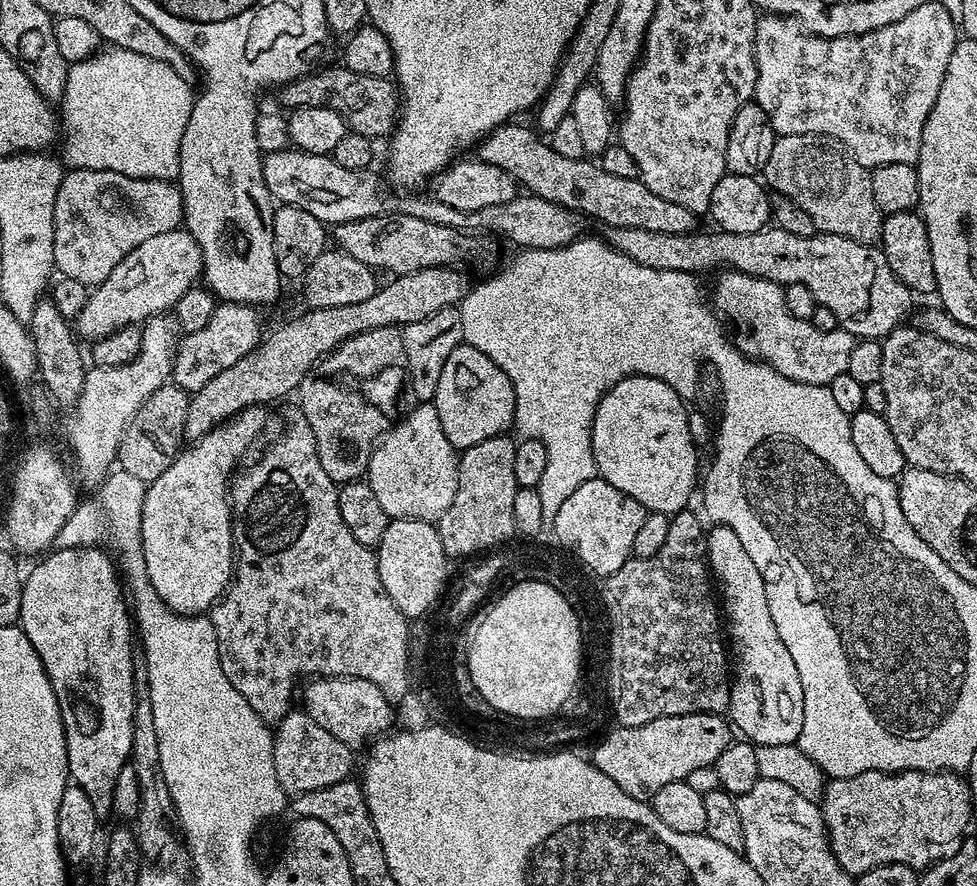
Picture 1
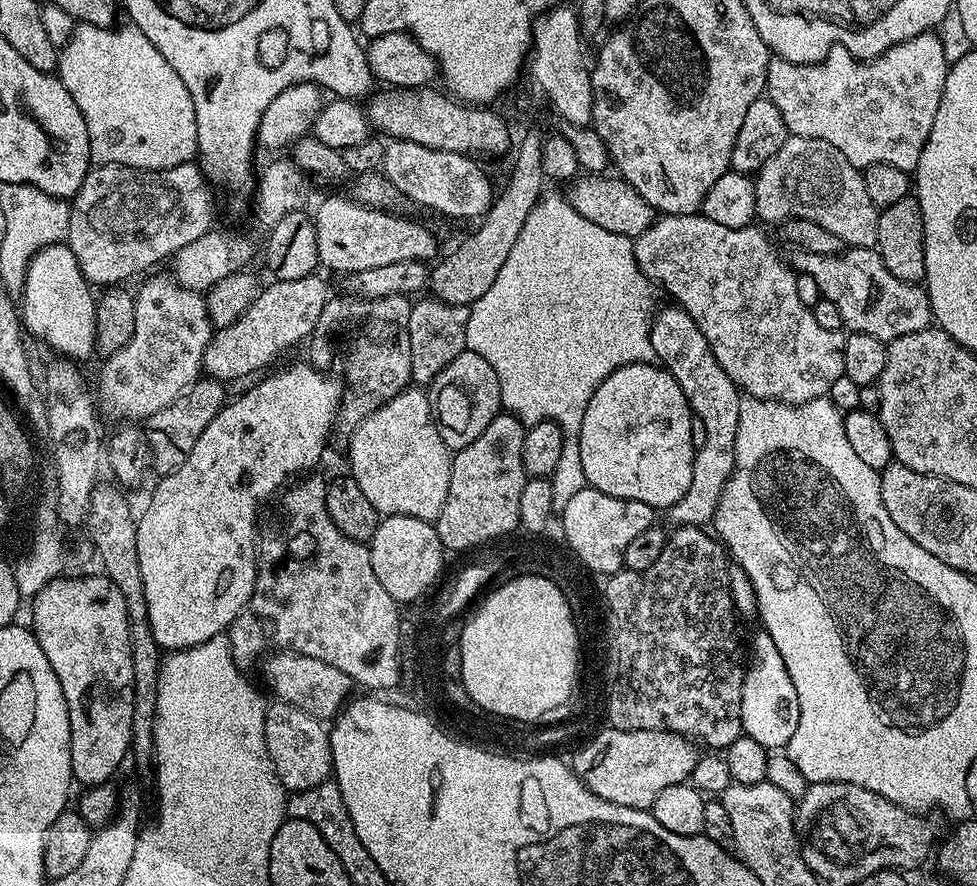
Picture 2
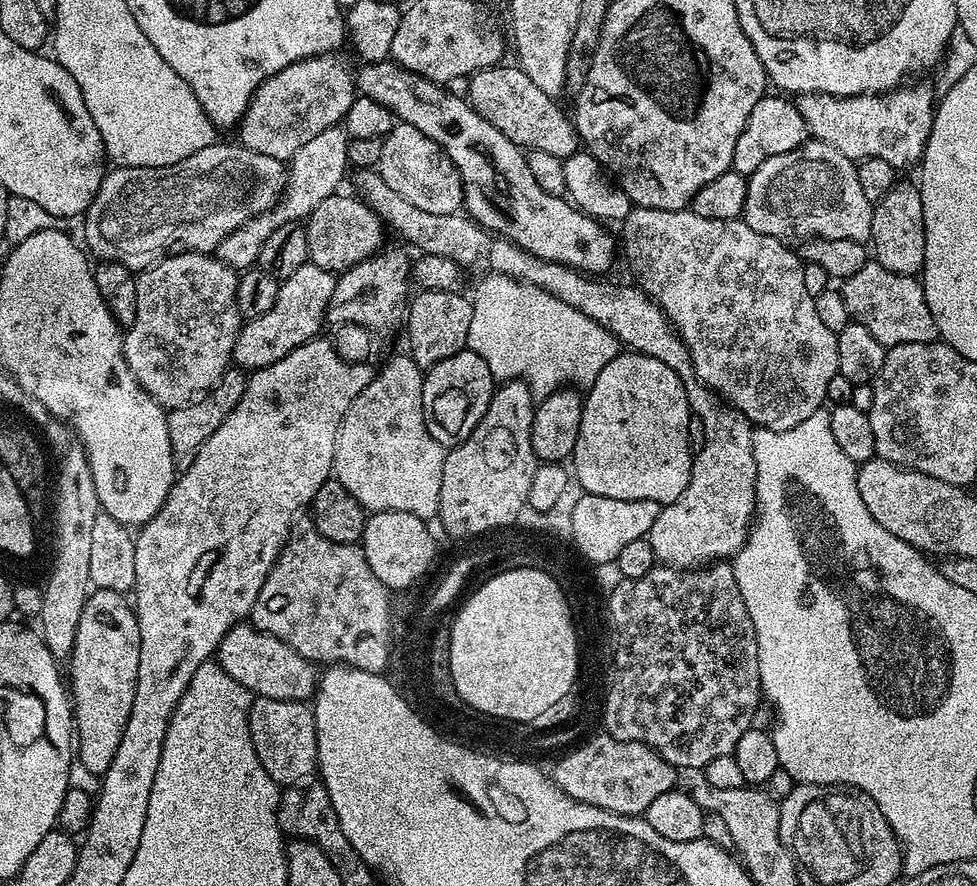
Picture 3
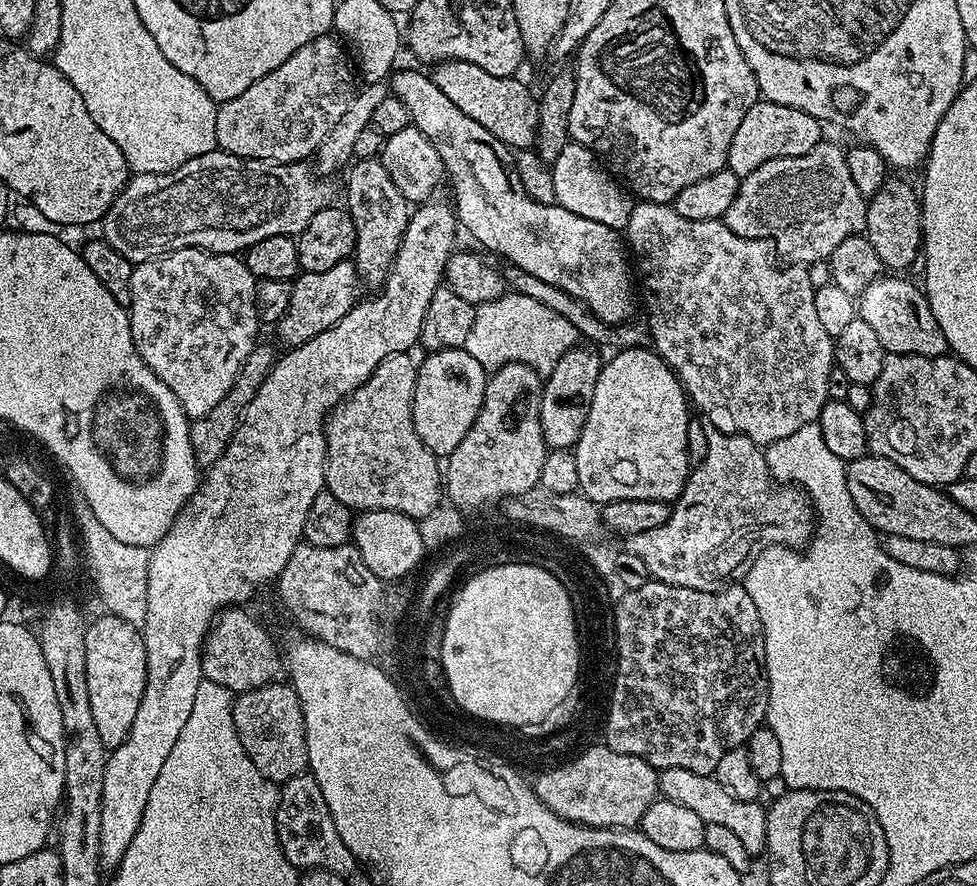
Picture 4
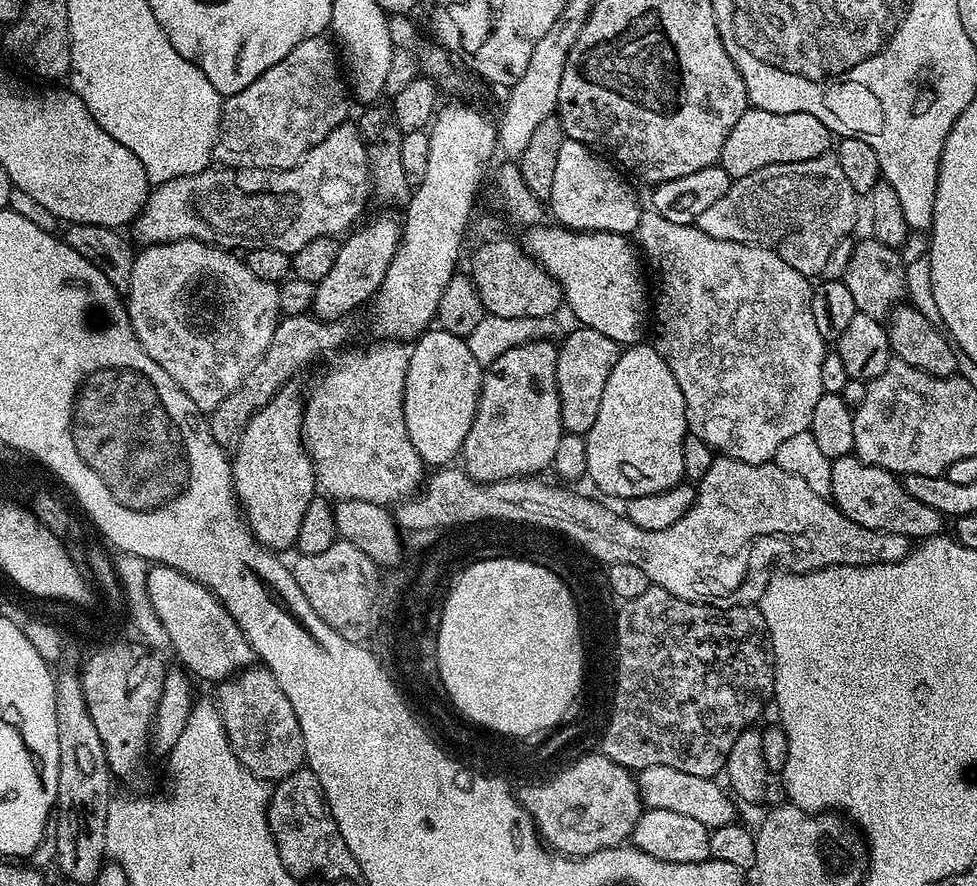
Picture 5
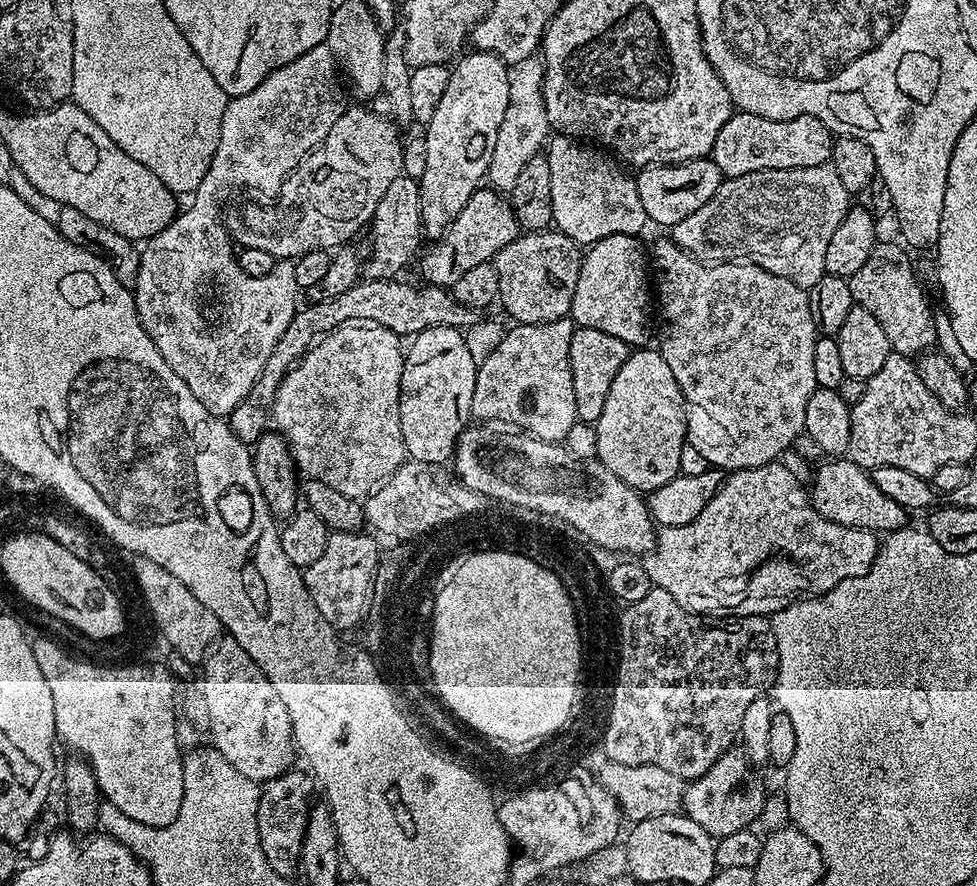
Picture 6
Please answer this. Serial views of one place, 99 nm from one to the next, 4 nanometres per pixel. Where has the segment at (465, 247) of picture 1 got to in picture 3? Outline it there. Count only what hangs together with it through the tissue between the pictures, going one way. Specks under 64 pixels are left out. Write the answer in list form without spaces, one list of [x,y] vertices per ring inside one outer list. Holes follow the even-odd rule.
[[[335,194],[320,202],[307,216],[304,229],[309,261],[333,274],[344,272],[350,266],[358,266],[358,262],[370,258],[386,244],[384,221],[370,205],[352,194]]]

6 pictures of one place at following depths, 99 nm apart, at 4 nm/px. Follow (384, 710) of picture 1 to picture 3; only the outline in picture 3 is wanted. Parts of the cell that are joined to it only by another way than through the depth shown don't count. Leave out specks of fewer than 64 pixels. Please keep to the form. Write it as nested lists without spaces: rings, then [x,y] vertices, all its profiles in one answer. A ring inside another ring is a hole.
[[[248,622],[234,625],[222,638],[218,649],[218,663],[222,670],[226,670],[226,674],[230,674],[230,678],[234,678],[234,682],[246,686],[253,697],[308,702],[316,695],[317,665],[286,646],[286,642],[274,638],[269,632],[259,632]]]

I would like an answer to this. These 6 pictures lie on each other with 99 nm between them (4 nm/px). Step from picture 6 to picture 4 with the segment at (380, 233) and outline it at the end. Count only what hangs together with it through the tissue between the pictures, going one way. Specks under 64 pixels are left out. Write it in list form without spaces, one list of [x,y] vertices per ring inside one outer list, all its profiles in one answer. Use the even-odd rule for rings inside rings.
[[[351,259],[338,262],[338,266],[330,266],[330,270],[300,272],[291,281],[291,285],[290,306],[286,308],[286,314],[278,325],[280,340],[288,348],[296,348],[310,338],[322,334],[322,330],[330,330],[330,326],[341,320],[362,296],[362,281]]]

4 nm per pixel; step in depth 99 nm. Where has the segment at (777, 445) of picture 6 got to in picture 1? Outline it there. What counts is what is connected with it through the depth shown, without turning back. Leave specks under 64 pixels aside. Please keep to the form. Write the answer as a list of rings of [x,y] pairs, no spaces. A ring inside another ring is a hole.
[[[731,270],[721,271],[717,276],[720,277],[716,280],[716,289],[710,292],[711,307],[729,325],[731,325],[730,323],[736,324],[734,343],[745,356],[749,358],[759,357],[761,361],[768,363],[774,370],[778,370],[778,374],[782,374],[799,384],[822,384],[826,386],[830,382],[834,382],[834,378],[838,378],[838,374],[847,372],[850,366],[850,352],[854,350],[857,337],[843,330],[823,332],[818,330],[818,326],[812,324],[811,319],[803,320],[795,317],[787,309],[784,301],[784,288],[779,284]]]

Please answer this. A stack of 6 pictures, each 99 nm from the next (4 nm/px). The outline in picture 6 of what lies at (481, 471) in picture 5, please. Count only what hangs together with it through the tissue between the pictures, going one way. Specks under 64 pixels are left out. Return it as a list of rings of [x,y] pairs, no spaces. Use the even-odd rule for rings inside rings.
[[[571,319],[555,320],[554,322],[546,322],[545,324],[516,324],[509,327],[503,338],[498,342],[498,346],[494,346],[494,350],[490,350],[490,354],[486,354],[484,360],[479,361],[476,369],[476,377],[474,378],[474,402],[472,403],[473,417],[480,420],[517,420],[521,424],[521,429],[530,430],[531,435],[538,440],[545,440],[551,444],[563,442],[566,434],[570,434],[570,426],[574,426],[576,419],[576,411],[574,410],[574,378],[570,374],[570,338],[574,331],[574,324]]]

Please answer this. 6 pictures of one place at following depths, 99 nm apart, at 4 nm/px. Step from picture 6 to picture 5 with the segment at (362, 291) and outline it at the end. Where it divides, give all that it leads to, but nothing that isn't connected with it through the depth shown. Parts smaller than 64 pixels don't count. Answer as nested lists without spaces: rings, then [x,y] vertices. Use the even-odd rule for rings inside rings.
[[[315,314],[302,316],[286,316],[276,323],[274,338],[270,338],[270,346],[266,346],[264,356],[246,374],[246,378],[214,409],[207,417],[208,428],[214,434],[214,442],[225,450],[234,450],[254,414],[278,394],[278,390],[293,379],[292,375],[307,360],[315,358],[319,352],[332,352],[343,349],[352,332],[351,319],[321,320]]]

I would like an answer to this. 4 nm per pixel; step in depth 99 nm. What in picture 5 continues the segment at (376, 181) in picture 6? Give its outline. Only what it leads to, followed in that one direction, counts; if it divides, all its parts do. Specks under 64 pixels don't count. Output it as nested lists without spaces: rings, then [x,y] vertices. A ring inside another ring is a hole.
[[[345,122],[322,138],[322,142],[311,148],[293,168],[264,170],[258,175],[255,168],[237,171],[227,166],[209,166],[196,174],[186,174],[155,185],[149,191],[143,210],[130,225],[131,239],[140,246],[175,240],[201,240],[204,244],[229,250],[273,248],[291,254],[302,250],[306,242],[319,236],[336,238],[339,232],[347,233],[367,200],[370,200],[368,144],[360,136],[355,123]]]

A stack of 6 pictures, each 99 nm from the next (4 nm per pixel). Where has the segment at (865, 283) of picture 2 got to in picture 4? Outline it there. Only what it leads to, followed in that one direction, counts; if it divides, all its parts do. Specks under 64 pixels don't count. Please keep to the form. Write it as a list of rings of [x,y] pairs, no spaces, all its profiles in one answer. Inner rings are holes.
[[[881,274],[858,297],[858,319],[867,322],[878,334],[885,353],[914,354],[915,356],[942,356],[949,351],[946,338],[930,310],[928,297],[919,283],[911,284],[900,274]]]

